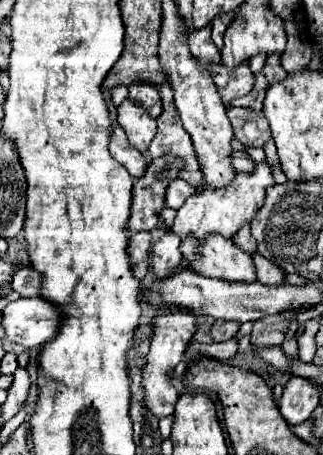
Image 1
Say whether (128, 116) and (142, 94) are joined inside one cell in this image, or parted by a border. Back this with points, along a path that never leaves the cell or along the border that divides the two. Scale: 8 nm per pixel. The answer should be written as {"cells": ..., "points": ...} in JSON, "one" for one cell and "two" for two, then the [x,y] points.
{"cells":"two","points":[[128,99],[131,99],[133,102],[142,105],[142,107],[147,111],[147,114],[149,114],[151,118],[156,119]]}

